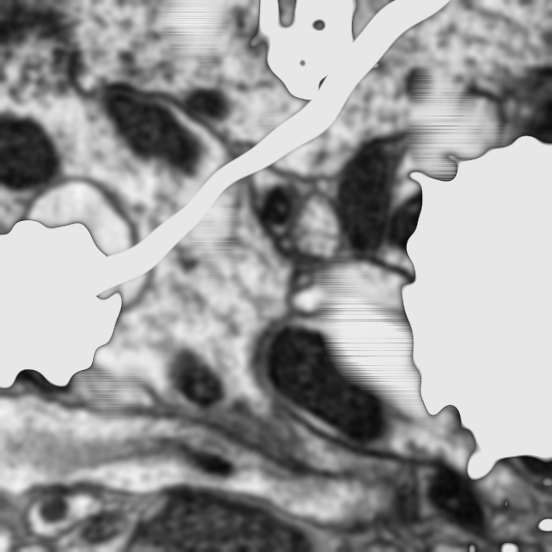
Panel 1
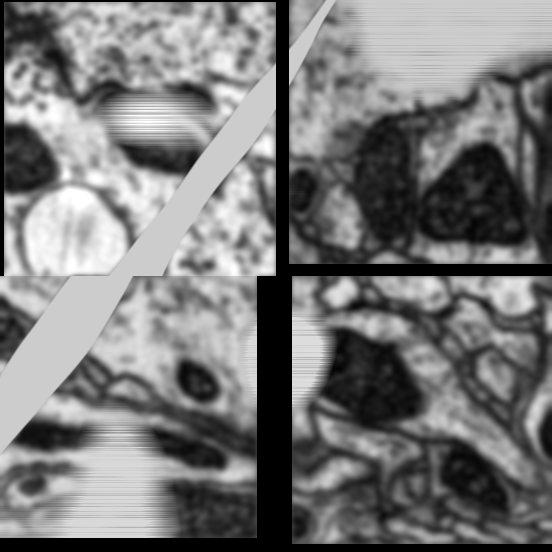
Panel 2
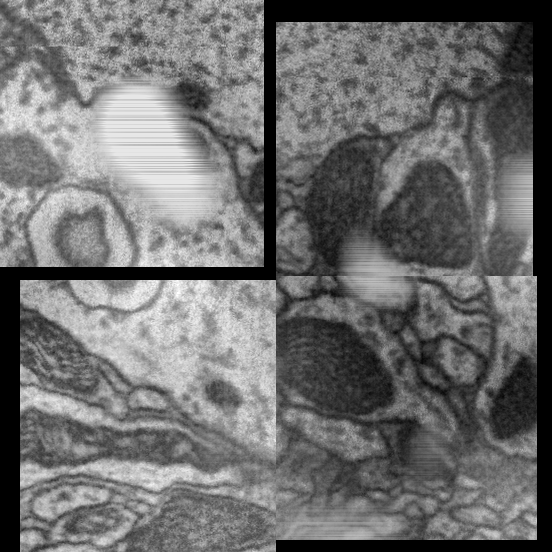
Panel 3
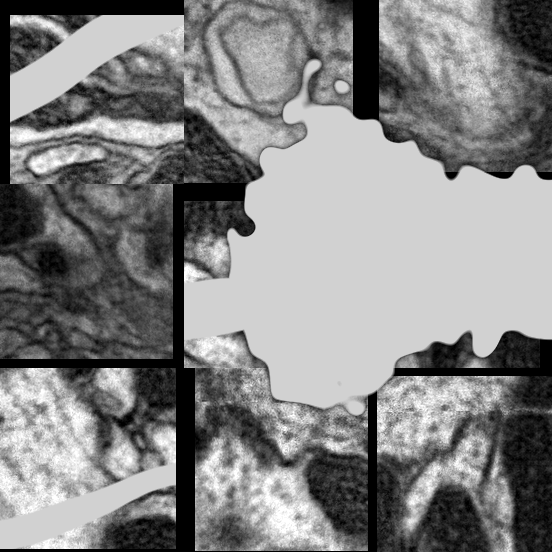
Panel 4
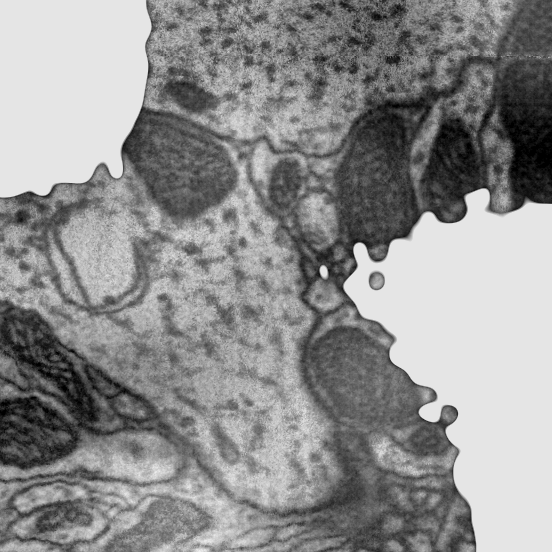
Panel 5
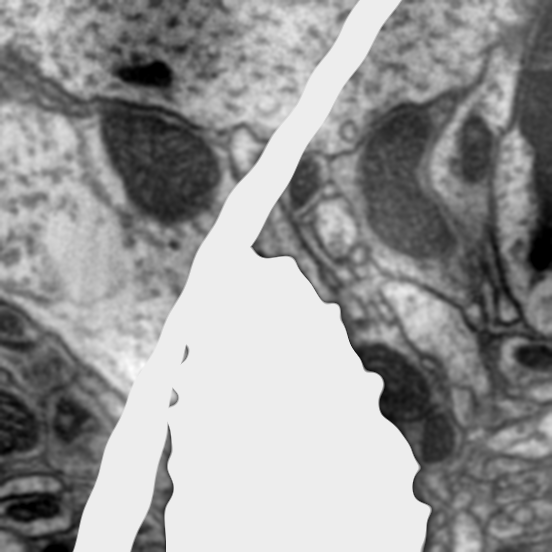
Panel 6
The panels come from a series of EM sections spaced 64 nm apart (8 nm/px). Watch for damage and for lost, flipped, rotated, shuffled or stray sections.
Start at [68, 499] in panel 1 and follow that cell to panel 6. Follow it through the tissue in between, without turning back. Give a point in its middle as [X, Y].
[24, 486]

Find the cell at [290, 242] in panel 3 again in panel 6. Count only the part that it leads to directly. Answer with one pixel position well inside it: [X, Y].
[337, 228]

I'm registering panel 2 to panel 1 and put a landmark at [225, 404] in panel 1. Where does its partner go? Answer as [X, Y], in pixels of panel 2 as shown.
[219, 396]

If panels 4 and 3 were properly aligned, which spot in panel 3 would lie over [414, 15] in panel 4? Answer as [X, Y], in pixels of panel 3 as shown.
[233, 387]

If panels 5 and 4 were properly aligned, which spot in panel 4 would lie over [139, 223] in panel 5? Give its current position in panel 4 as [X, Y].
[306, 34]

